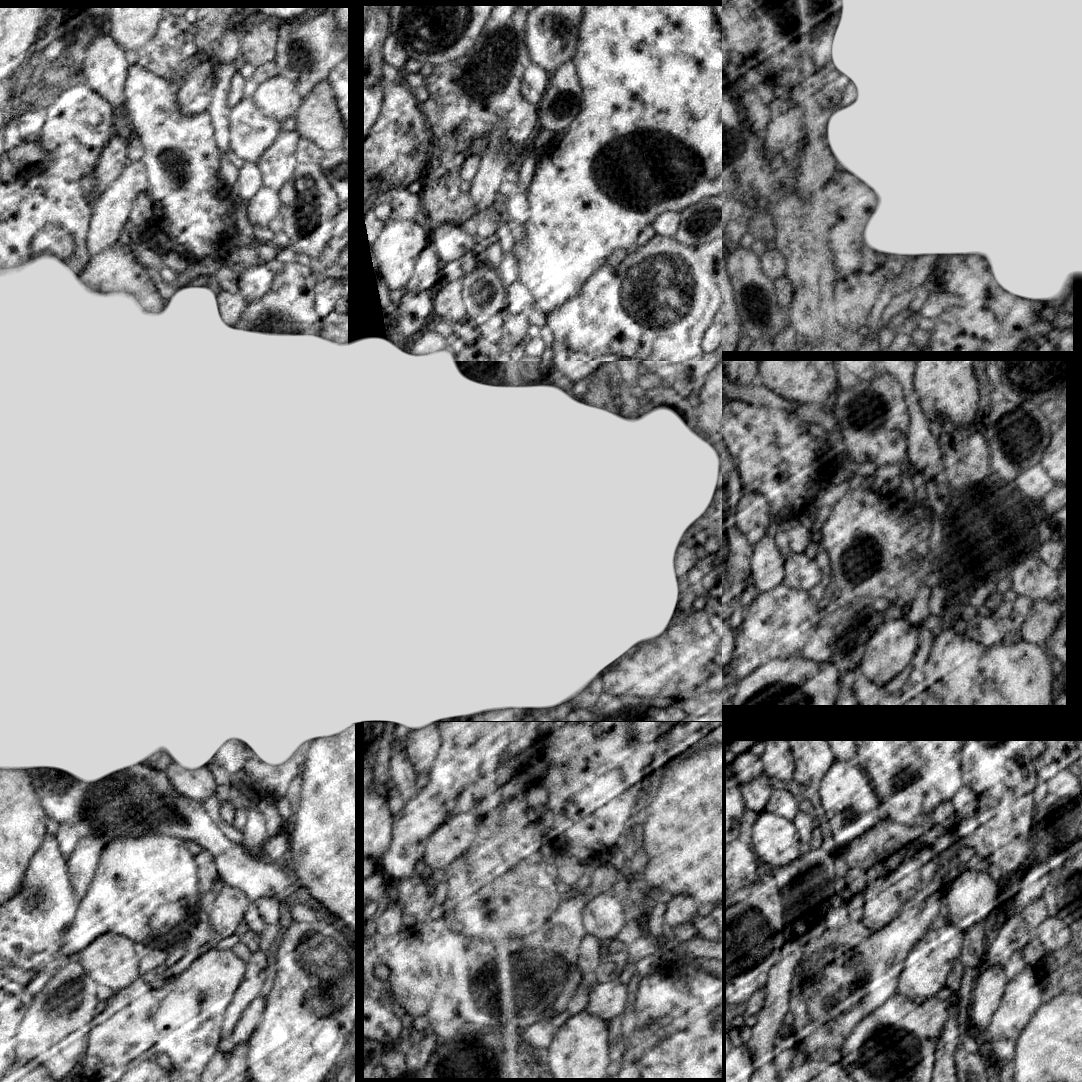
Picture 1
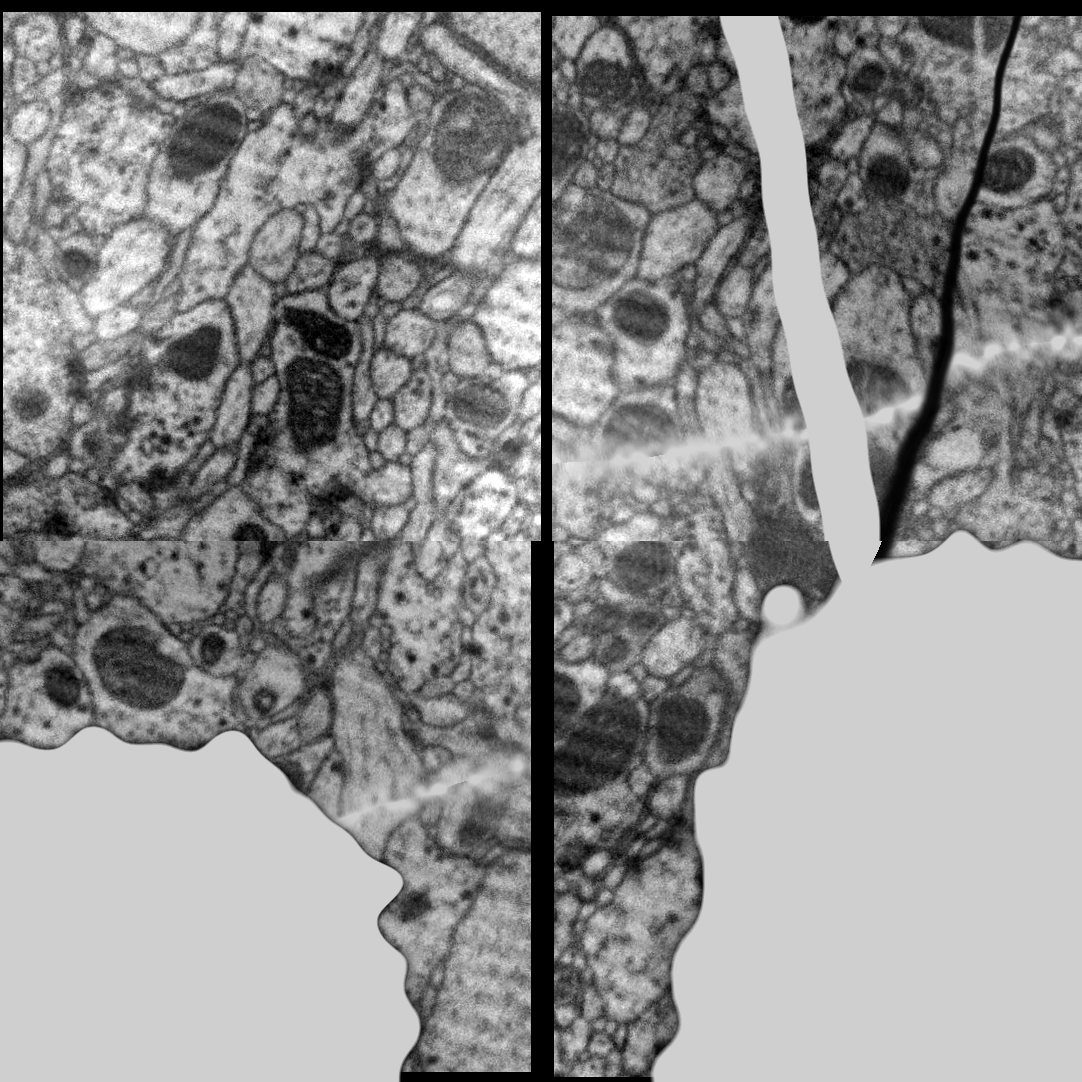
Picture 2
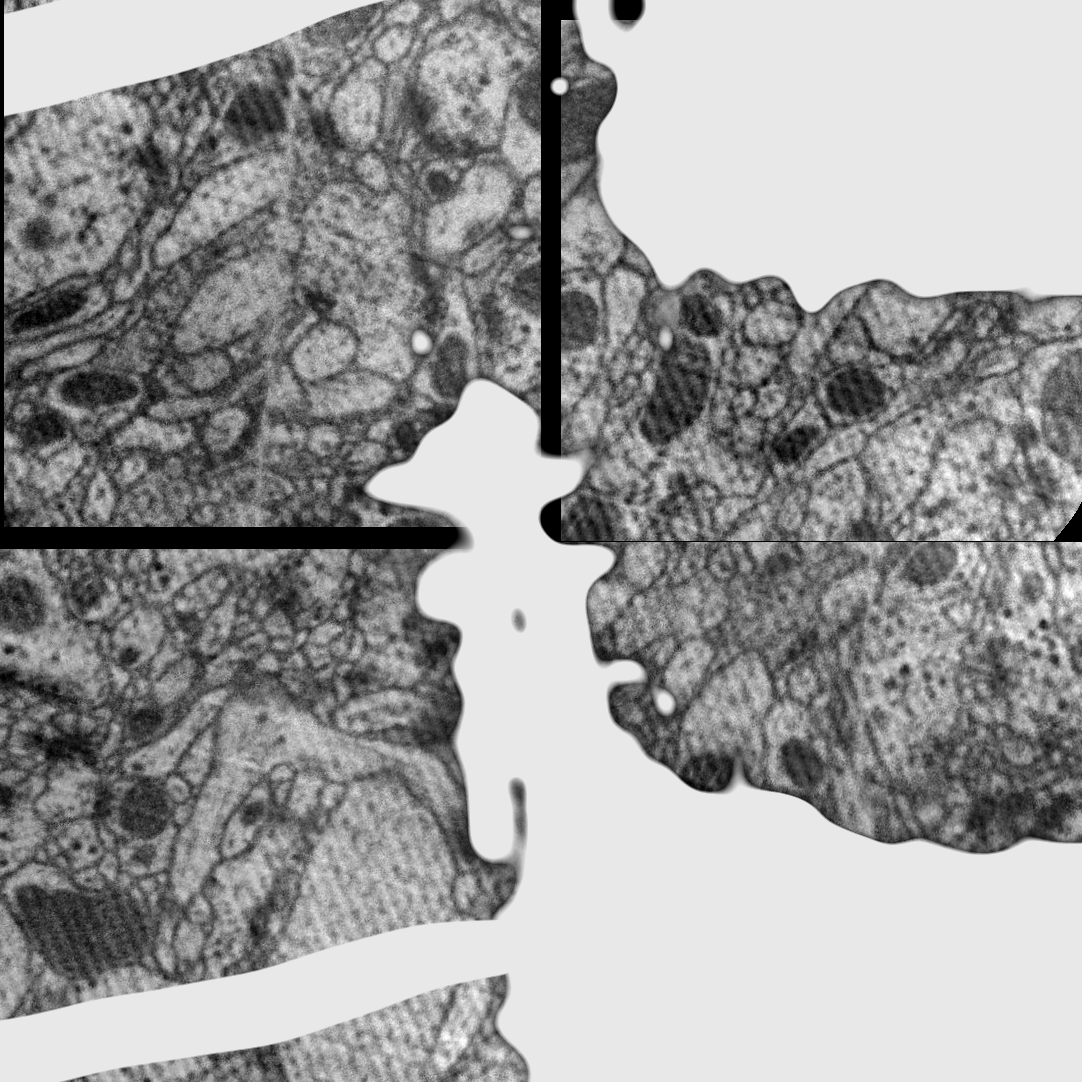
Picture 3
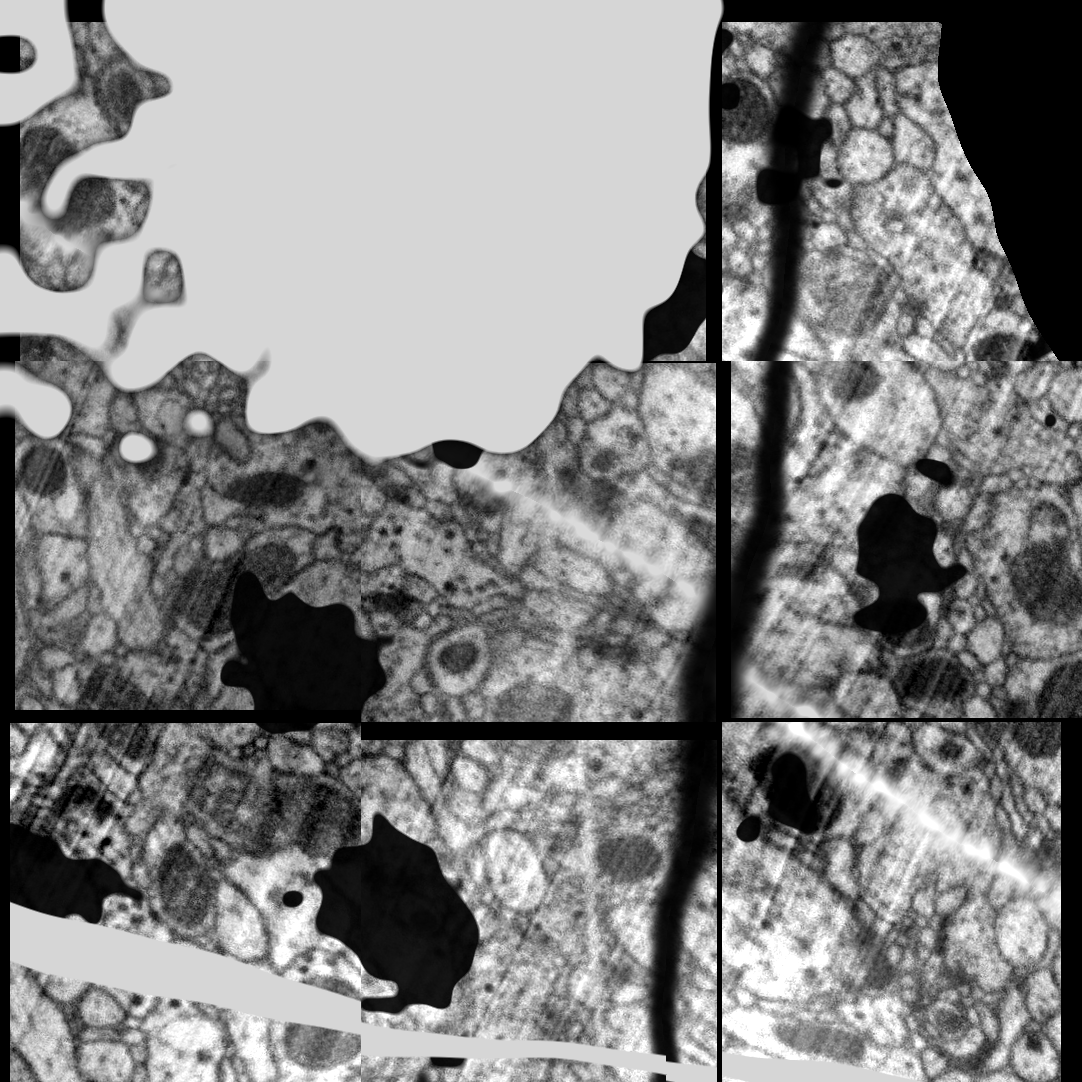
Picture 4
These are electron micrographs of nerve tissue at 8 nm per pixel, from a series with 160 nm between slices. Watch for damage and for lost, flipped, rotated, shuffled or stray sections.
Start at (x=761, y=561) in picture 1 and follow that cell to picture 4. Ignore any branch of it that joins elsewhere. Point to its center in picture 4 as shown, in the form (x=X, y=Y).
(x=985, y=642)

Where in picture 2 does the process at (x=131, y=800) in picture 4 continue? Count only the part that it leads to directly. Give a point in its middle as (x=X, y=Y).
(x=397, y=29)

